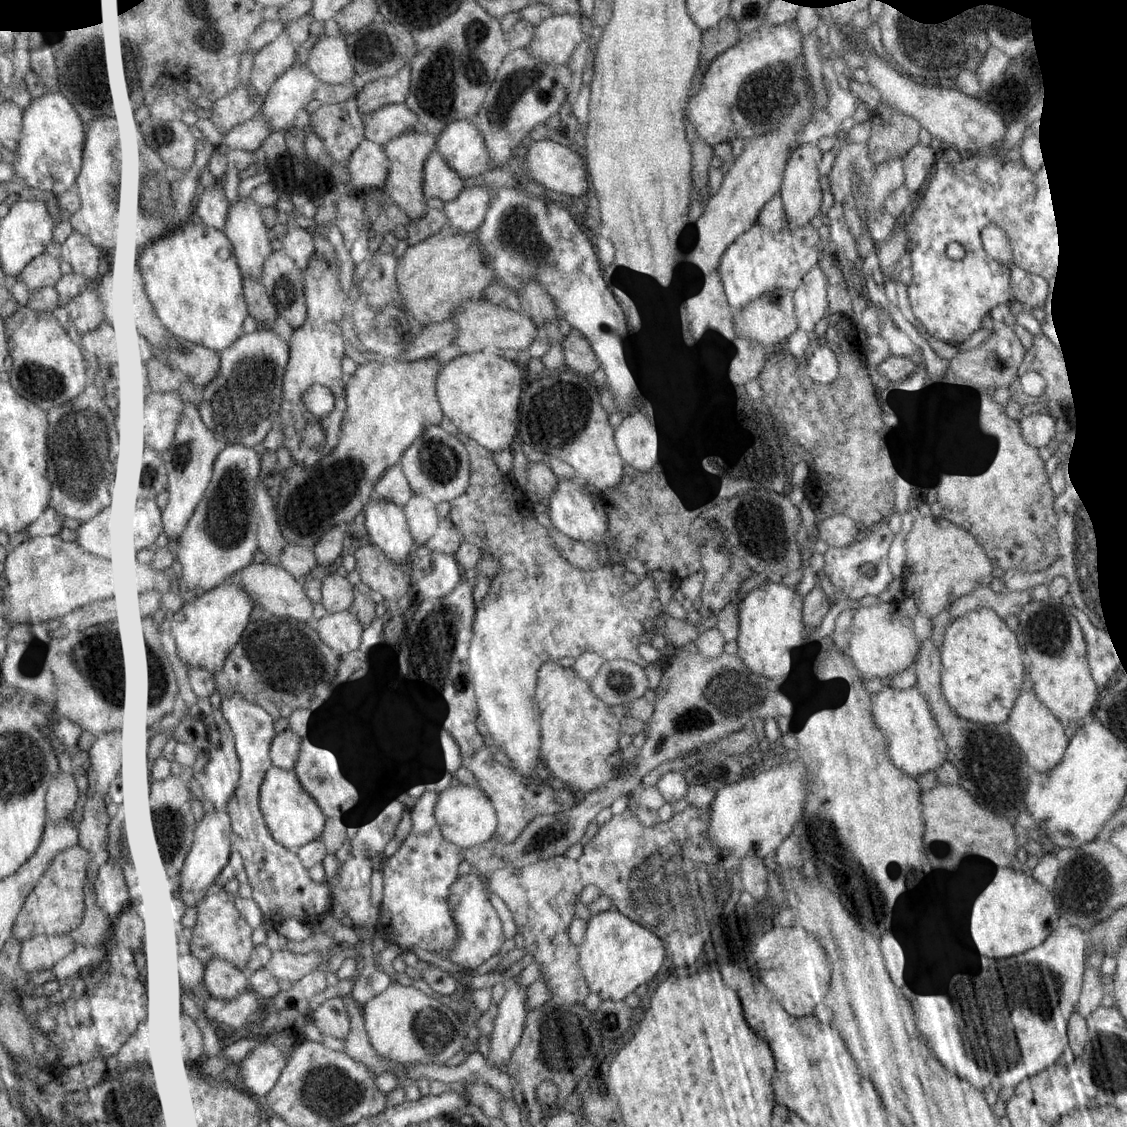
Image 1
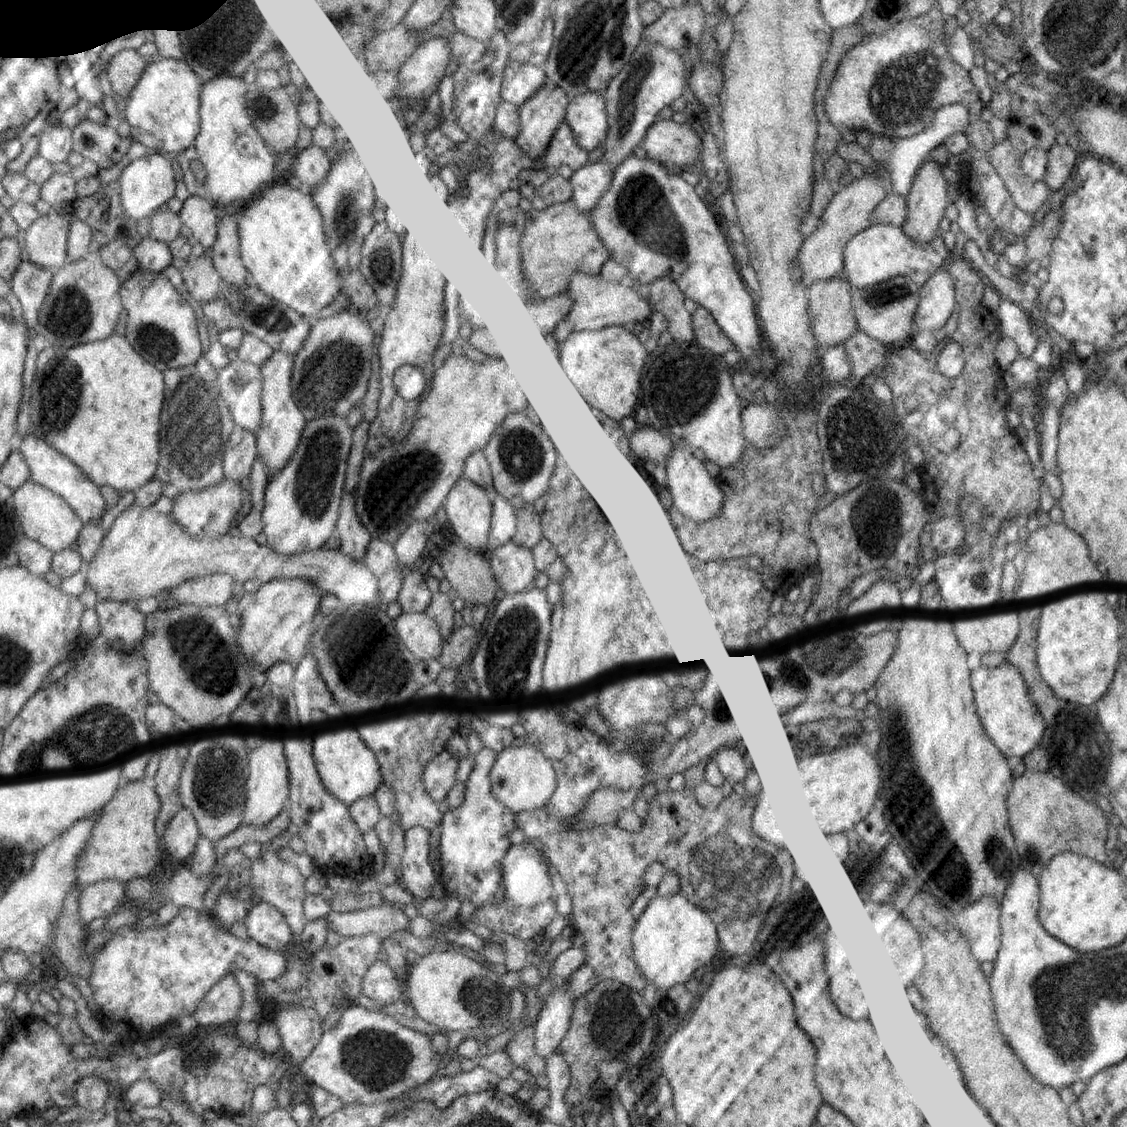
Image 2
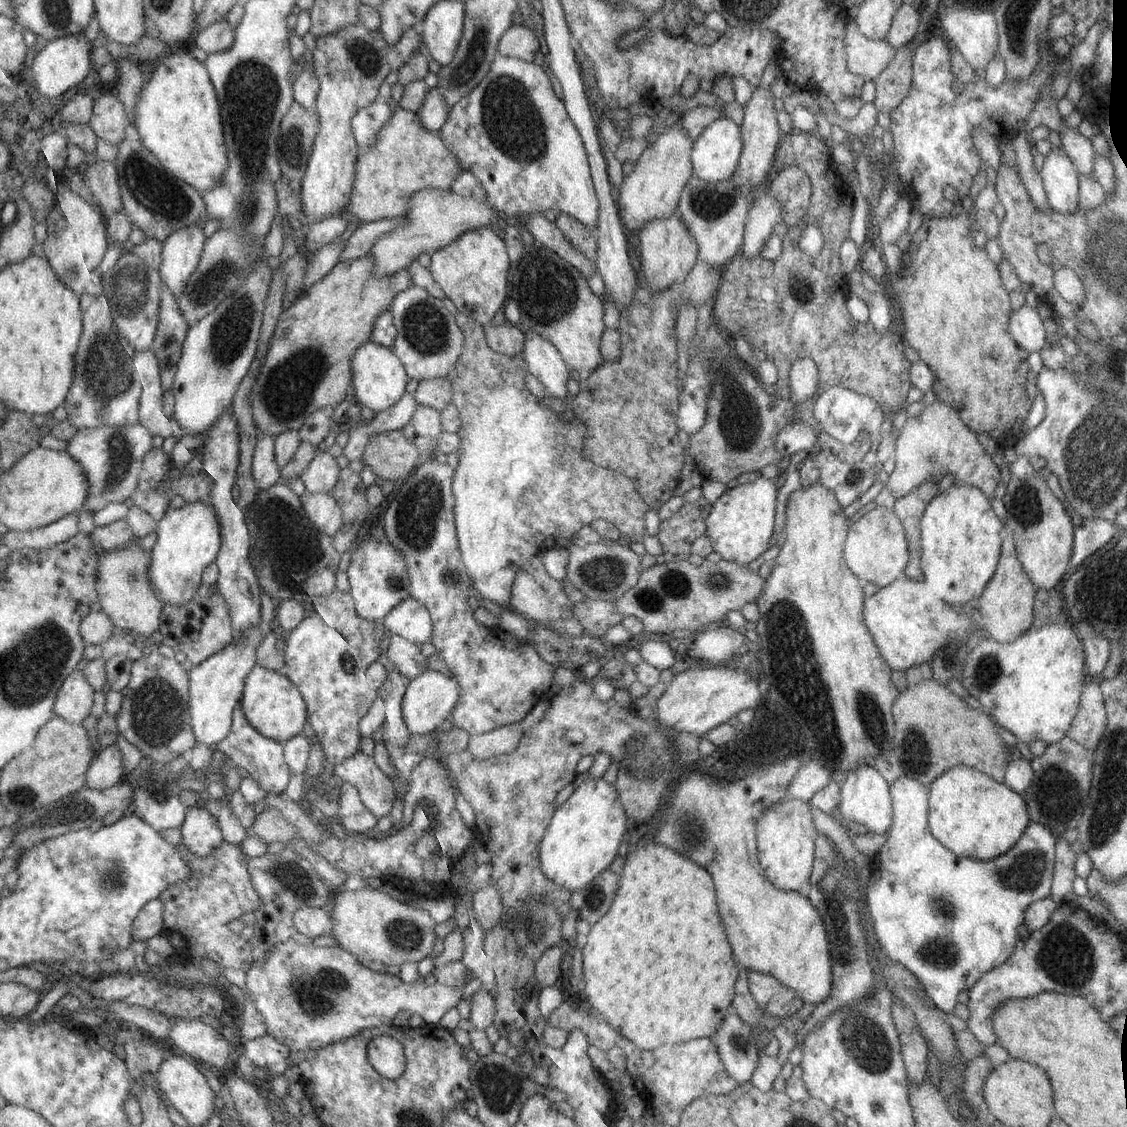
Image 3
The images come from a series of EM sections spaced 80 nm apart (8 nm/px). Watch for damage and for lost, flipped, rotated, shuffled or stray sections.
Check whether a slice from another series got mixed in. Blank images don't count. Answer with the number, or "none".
none

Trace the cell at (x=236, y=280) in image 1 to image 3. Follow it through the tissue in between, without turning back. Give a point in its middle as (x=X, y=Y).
(x=180, y=119)

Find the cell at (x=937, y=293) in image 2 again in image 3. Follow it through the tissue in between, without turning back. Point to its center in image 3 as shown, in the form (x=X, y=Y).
(x=765, y=213)

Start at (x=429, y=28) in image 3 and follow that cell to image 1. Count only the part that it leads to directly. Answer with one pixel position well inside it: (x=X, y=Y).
(x=461, y=145)

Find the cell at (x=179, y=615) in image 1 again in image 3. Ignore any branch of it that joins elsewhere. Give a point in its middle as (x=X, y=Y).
(x=189, y=541)

